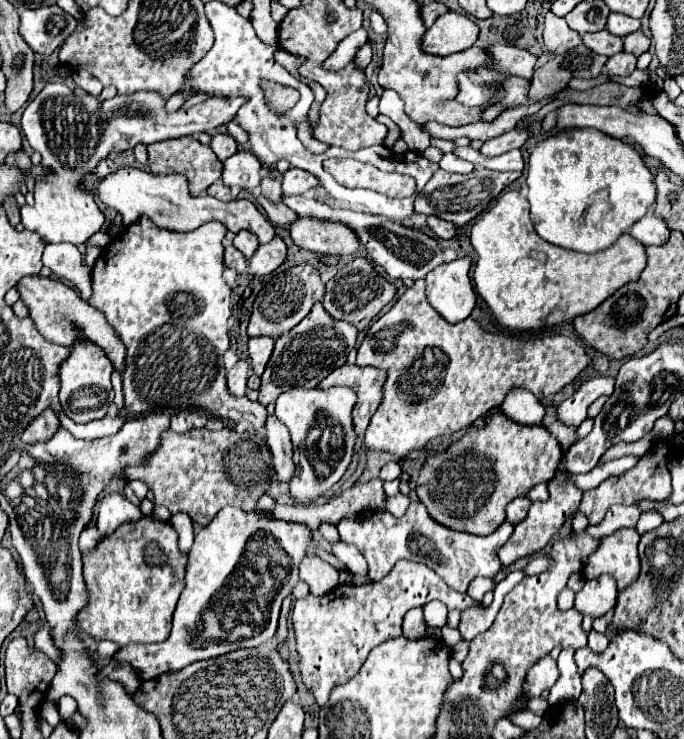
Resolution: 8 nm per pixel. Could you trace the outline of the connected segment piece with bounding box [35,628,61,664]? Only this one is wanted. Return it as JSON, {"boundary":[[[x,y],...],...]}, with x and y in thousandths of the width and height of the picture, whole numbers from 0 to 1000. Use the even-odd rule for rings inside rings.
{"boundary":[[[60,850],[51,859],[51,876],[58,878],[61,882],[69,885],[69,888],[77,893],[82,899],[86,897],[86,890],[89,890],[89,884],[80,873],[72,854],[66,850]]]}

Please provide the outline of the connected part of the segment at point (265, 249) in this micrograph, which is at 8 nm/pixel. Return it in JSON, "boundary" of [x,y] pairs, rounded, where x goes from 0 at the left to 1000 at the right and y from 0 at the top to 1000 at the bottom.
{"boundary":[[[402,319],[396,327],[382,330],[376,336],[376,341],[367,346],[364,371],[370,371],[370,373],[396,371],[405,360],[414,357],[417,346],[420,346],[420,333],[408,319]]]}

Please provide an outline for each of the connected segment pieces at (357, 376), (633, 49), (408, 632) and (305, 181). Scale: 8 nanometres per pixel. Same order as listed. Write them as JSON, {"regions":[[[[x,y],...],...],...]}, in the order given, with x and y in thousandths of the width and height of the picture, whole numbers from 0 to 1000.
{"regions":[[[[501,493],[499,498],[490,498],[466,522],[469,525],[510,522],[519,528],[525,541],[516,555],[516,571],[519,571],[522,590],[531,593],[545,558],[557,547],[563,512],[566,512],[566,503],[560,503],[557,498],[545,498],[545,495],[525,498],[519,493]]],[[[931,41],[931,43],[923,43],[923,46],[917,46],[914,51],[911,51],[911,68],[914,70],[923,70],[923,73],[928,73],[928,76],[937,76],[940,70],[946,70],[949,68],[949,51],[937,43],[937,41]]],[[[601,823],[589,839],[589,861],[601,866],[613,866],[621,861],[621,855],[624,855],[624,844],[618,836],[618,823]]],[[[423,227],[414,238],[414,260],[420,265],[428,265],[428,263],[446,263],[449,257],[461,254],[466,249],[466,244],[452,235],[449,230],[440,230],[440,227]]]]}

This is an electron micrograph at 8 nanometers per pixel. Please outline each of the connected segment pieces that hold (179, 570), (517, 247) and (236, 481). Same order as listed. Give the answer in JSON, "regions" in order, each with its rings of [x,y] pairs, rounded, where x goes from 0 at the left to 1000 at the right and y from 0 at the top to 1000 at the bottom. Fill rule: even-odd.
{"regions":[[[[218,696],[203,704],[177,709],[165,723],[148,728],[148,733],[136,744],[121,750],[124,788],[133,812],[113,834],[115,850],[142,866],[162,866],[174,874],[224,871],[244,866],[250,855],[250,834],[268,796],[270,766],[273,755],[262,747],[259,720],[250,714],[247,706],[235,706]]],[[[738,260],[730,265],[727,276],[715,281],[689,309],[689,330],[697,341],[694,357],[694,392],[709,406],[715,419],[721,422],[724,433],[744,447],[785,447],[791,441],[811,441],[826,433],[838,433],[855,422],[864,422],[876,414],[887,401],[902,395],[911,384],[928,382],[934,368],[940,368],[946,357],[943,336],[931,330],[923,317],[911,317],[890,338],[879,338],[876,344],[849,344],[849,341],[829,341],[826,336],[800,330],[785,314],[773,295],[773,273],[759,260]],[[776,341],[794,341],[797,355],[776,346]]],[[[250,582],[238,585],[232,593],[232,606],[215,617],[203,631],[186,631],[180,636],[183,650],[209,650],[221,655],[227,671],[227,685],[244,685],[250,696],[270,693],[276,701],[303,712],[326,685],[346,685],[355,693],[367,693],[379,671],[390,666],[396,636],[396,612],[376,595],[355,595],[352,587],[326,582],[276,582],[256,587]]]]}

